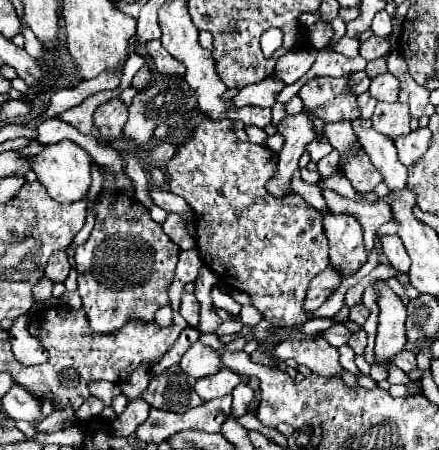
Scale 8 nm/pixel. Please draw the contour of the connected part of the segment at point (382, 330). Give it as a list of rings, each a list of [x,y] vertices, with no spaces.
[[[385,281],[375,283],[377,293],[377,307],[379,307],[379,325],[377,325],[377,343],[375,343],[375,357],[381,365],[373,365],[369,377],[379,383],[387,379],[387,363],[393,355],[403,351],[405,339],[405,305],[401,299],[391,291]]]

